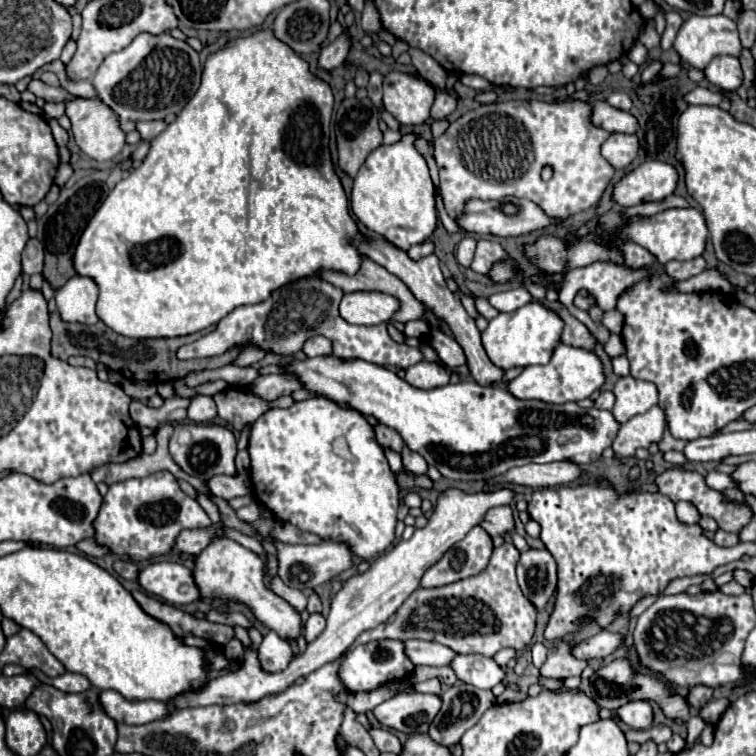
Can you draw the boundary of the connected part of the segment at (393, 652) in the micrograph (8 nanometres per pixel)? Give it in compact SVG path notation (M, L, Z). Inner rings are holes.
M384 639L384 641L370 641L366 645L356 645L354 649L350 649L338 667L338 677L340 677L342 685L346 687L346 691L360 693L360 691L378 689L392 681L406 679L406 677L410 677L412 669L414 669L414 665L404 655L404 643Z

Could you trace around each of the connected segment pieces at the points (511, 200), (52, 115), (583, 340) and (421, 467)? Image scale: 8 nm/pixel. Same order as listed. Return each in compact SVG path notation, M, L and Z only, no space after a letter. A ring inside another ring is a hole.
M504 197L498 201L482 201L482 199L470 199L464 205L462 215L456 219L458 227L464 229L466 233L476 233L476 235L496 235L496 237L516 237L516 235L526 235L530 231L544 229L546 225L552 223L544 211L534 205L528 199L518 199L518 197Z
M46 103L46 105L42 107L42 113L44 113L44 119L46 119L46 121L50 121L50 119L60 119L60 117L64 115L64 105L60 105L60 103L56 103L56 105Z
M566 307L554 309L554 313L564 321L564 329L560 335L562 343L578 347L578 349L586 349L586 351L596 351L598 339L594 337L594 333L590 329L586 329L584 323L580 323Z
M404 447L400 455L402 455L402 463L404 463L404 469L406 469L406 471L410 471L410 473L414 473L414 475L424 475L424 473L426 473L428 463L424 461L424 457L420 457L418 453L410 451L408 447Z

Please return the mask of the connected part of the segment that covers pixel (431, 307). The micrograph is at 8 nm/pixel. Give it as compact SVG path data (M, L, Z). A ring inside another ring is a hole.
M366 237L358 243L358 251L360 255L372 259L374 263L382 265L384 269L388 269L392 275L396 275L400 281L404 281L404 285L412 291L412 295L426 307L428 313L432 313L438 321L442 321L444 325L448 325L448 329L454 333L454 339L458 341L458 345L462 347L464 355L466 355L466 365L472 373L472 377L480 383L480 385L496 385L502 379L502 369L496 369L490 361L488 355L484 353L484 347L480 343L480 331L474 325L474 319L466 313L466 309L462 307L460 299L446 287L446 281L442 277L440 265L438 265L438 257L432 253L420 261L412 261L402 249L396 249L394 245L390 245L384 239L372 239Z

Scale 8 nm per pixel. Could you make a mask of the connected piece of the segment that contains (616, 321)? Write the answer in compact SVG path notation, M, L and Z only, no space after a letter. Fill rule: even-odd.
M606 311L604 317L602 317L602 325L608 327L612 333L620 333L622 323L624 323L624 315L618 313L618 311Z

